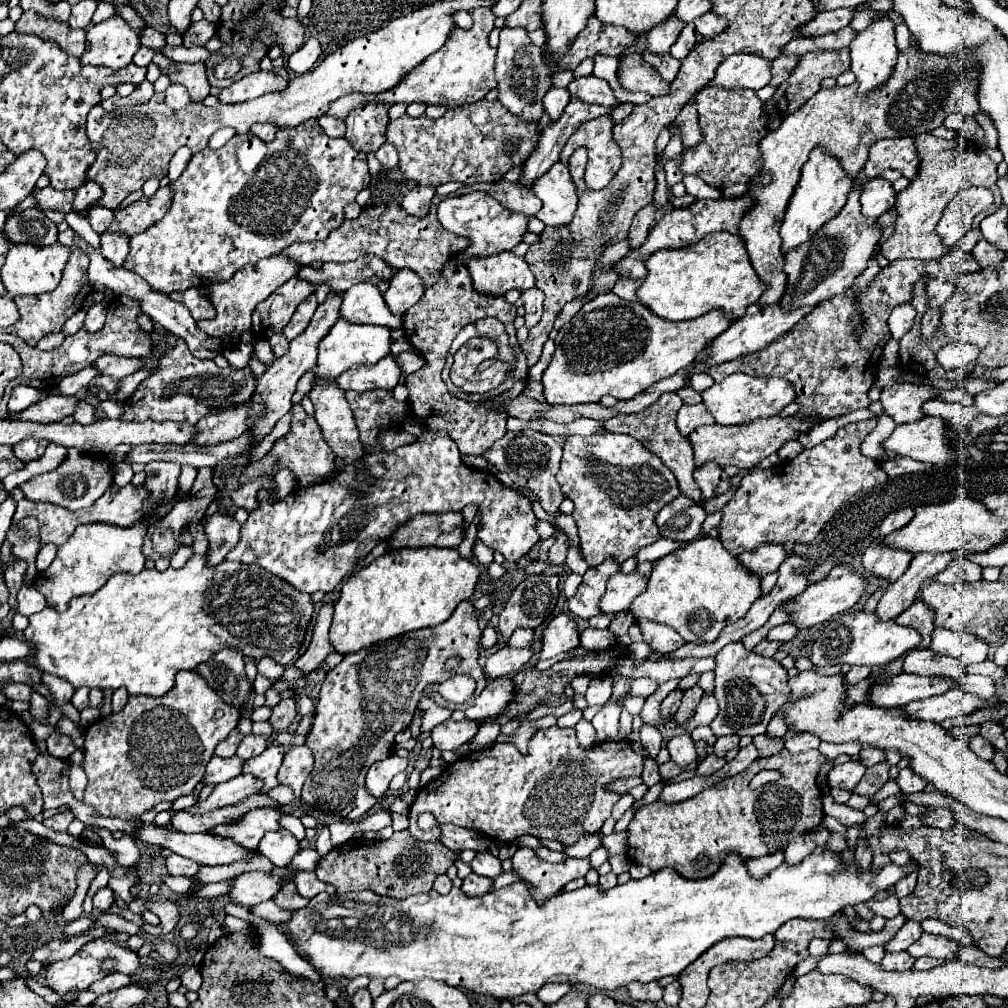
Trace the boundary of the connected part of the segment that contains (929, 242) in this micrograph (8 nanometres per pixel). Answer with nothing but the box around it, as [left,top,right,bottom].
[881,134,1001,262]

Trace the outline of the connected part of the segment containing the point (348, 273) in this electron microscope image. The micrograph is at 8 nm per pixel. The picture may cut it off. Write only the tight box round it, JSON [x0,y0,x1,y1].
[299,256,397,292]

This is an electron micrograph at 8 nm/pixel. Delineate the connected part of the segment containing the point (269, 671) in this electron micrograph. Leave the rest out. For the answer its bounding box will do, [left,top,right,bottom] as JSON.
[257,658,285,682]

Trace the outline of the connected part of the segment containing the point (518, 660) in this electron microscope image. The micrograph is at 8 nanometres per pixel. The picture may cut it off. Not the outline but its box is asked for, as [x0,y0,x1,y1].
[485,648,533,678]

